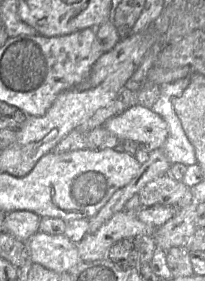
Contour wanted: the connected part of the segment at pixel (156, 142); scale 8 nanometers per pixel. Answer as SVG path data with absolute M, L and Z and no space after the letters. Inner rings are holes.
M135 104L103 125L120 141L133 140L146 152L162 149L168 137L165 120L152 109Z

